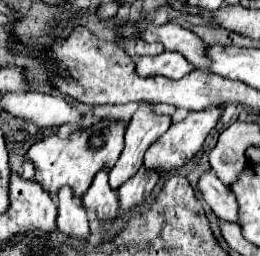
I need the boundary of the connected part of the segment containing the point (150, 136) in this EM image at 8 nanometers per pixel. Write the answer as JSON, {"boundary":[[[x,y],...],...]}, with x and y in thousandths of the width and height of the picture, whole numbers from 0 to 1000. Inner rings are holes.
{"boundary":[[[538,402],[538,426],[485,488],[477,582],[462,598],[462,621],[423,668],[423,730],[438,746],[500,691],[515,691],[515,676],[531,676],[562,582],[592,551],[608,551],[608,535],[623,535],[654,488],[654,449],[608,449],[585,434],[577,402]]]}

